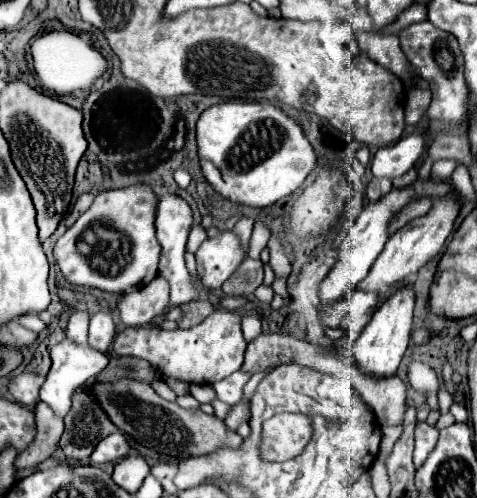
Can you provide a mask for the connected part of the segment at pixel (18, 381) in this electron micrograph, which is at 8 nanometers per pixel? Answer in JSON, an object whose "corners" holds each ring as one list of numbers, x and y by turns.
{"corners":[[24,372,10,380,10,394,14,396,16,402,20,402,24,406,36,406,38,390,42,384,44,384,44,376]]}

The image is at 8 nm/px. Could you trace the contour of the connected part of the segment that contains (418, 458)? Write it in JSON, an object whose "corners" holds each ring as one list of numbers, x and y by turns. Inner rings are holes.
{"corners":[[426,422,416,426,416,448,414,448,414,466,420,468,420,464,424,464,424,460,428,458,428,454,432,452,432,448,436,446,438,440,438,430,428,426]]}

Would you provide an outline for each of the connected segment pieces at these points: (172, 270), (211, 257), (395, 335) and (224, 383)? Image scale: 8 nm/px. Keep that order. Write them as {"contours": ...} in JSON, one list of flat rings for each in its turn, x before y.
{"contours":[[[162,194,158,196,158,204,156,204,156,236,158,242,162,246,162,256,160,256,160,276,164,276,170,282,170,308,186,304,190,300,196,300,200,296,200,288,192,282,188,270,186,270,186,262,184,262,184,246,186,246,186,238,192,226,192,210,188,206,188,202,176,194]],[[226,230,216,238,208,238,196,252,196,270,198,280,204,290,220,288,240,266,244,252,238,238]],[[414,280,396,290,372,316,372,320,368,322,368,326,364,328,364,332,360,334,360,338,352,344,352,356,356,360,356,366,360,370,364,370,370,376,376,378,384,378,384,376,392,376,398,370,398,364,408,348,408,340,410,340,410,330,412,330,412,312,414,312]],[[238,370,238,372,234,372,232,376,228,376,228,378,220,380,220,382,216,382,216,384,212,384,212,386,214,386,216,394,218,394,218,400,228,402,228,404,234,406,234,404,238,404,238,402,242,400,242,388,244,388,244,384,246,384,248,380,250,380,250,374]]]}

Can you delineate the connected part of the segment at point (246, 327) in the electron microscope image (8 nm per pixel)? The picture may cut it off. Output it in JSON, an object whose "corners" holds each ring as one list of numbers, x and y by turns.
{"corners":[[244,314,244,316,242,316,242,332,244,332,244,338,246,338,248,342,252,342,254,338,258,338,260,332,262,332,262,326,260,326,258,316,254,316,254,314]]}

